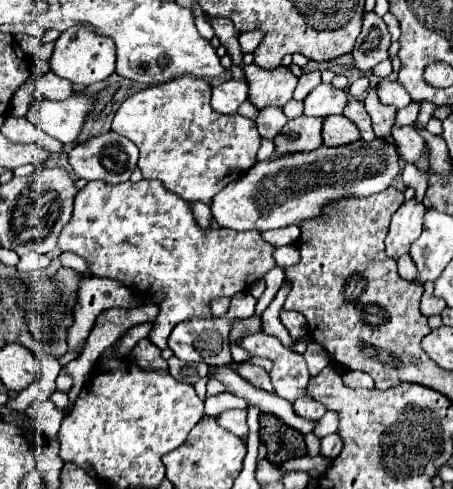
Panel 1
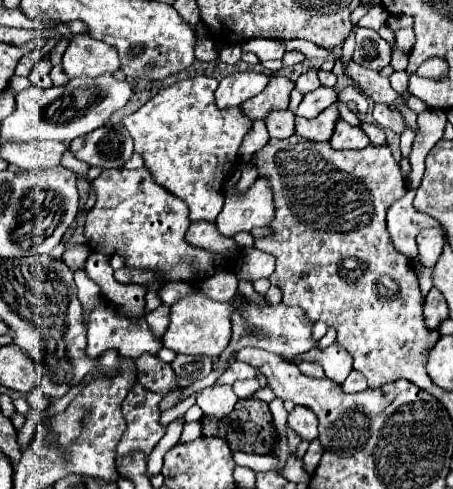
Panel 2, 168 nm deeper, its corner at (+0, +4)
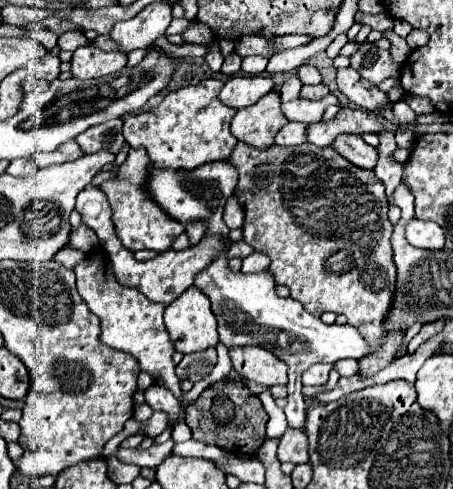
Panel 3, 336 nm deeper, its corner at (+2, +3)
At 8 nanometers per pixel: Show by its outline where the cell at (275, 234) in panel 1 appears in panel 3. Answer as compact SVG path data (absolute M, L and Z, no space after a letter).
M232 196L226 204L224 210L224 222L228 228L242 228L244 224L244 208L240 206L240 202L236 200L236 196Z

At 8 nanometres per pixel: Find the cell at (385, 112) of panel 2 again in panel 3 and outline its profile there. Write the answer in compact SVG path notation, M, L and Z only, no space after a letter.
M338 68L336 72L336 84L338 90L356 106L364 110L378 110L388 102L388 96L380 92L374 84L358 76L354 68Z

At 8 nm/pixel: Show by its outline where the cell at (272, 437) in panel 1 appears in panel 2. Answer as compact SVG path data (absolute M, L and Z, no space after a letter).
M240 399L234 407L234 411L228 417L204 417L202 423L202 435L208 437L224 437L230 445L232 451L242 451L242 453L272 453L276 447L276 439L278 439L278 431L272 423L272 415L268 409L268 403L264 401L256 401L256 399Z

